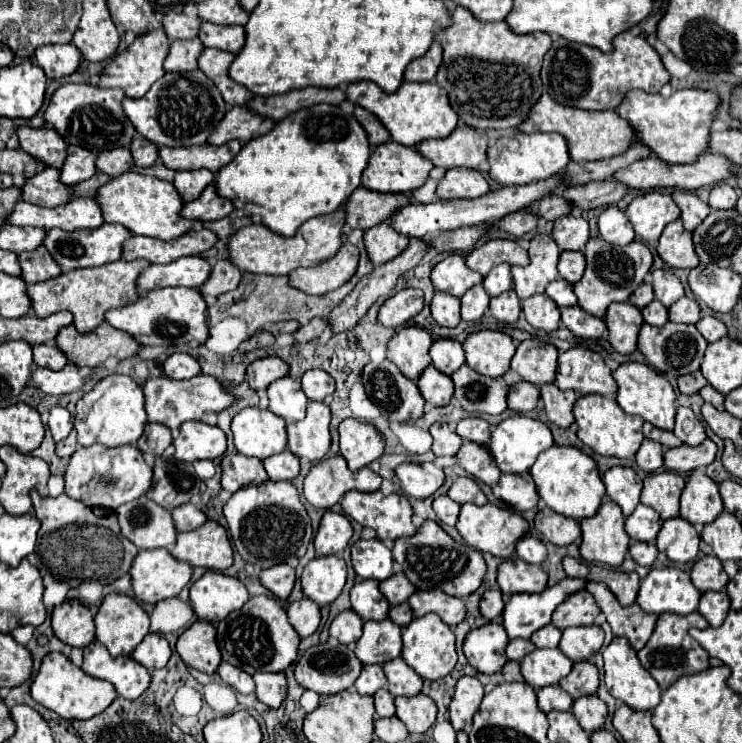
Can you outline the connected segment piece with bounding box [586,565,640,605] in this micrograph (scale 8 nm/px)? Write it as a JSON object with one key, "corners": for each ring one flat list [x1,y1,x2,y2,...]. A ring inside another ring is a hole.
{"corners":[[590,565,588,567,588,575,590,581,600,581,604,585,608,585,608,589,616,595,616,599,620,601,620,605,632,605,636,601,638,595,638,587,640,587,640,577,638,573,624,573,618,569,610,569,610,567,600,567,600,565]]}

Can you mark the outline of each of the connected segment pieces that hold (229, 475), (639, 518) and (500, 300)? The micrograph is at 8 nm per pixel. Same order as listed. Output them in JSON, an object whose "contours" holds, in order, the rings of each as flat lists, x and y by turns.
{"contours":[[[240,453,224,455,220,469,222,469,222,487,232,493,242,487,248,487,252,483,260,485,260,483,268,481,262,461,256,457,244,457]],[[640,503,626,519,626,533,632,541,654,541,660,531,660,525,660,515,652,507]],[[510,289,498,297,492,297,490,299,490,313,502,323,514,323,518,319,518,315,522,313,518,295]]]}

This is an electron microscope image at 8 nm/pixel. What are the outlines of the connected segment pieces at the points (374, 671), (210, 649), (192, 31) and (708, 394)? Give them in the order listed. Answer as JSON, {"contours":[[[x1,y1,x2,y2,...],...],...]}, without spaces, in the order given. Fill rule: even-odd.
{"contours":[[[364,665,360,677,354,683,354,689,360,695,374,695,378,689,384,689,386,683,388,681,380,665]],[[194,621,176,643,176,651,188,667,202,673,216,673,220,663,220,651,216,645,216,629,208,621]],[[170,11,168,15,164,15,162,27,164,27,168,39,176,41,176,39,192,39,192,37,196,37,198,29,200,29,200,23,202,23,200,17,190,17,186,13]],[[706,385,706,387,700,391,700,395,702,395,702,399,704,399,706,403,714,405,718,411,722,411,722,409,724,409,724,395,720,395,714,387]]]}

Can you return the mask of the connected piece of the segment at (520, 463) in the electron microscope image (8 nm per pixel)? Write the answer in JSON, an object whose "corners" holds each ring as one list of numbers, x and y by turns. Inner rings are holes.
{"corners":[[514,415,514,417,500,421,492,431,490,443,492,443,492,449,488,445,488,451,494,455,494,461,502,473,524,473,524,471,528,471,534,465,540,451,546,451,554,445,552,431,548,429,548,425,538,421,538,419,526,417,526,415]]}

